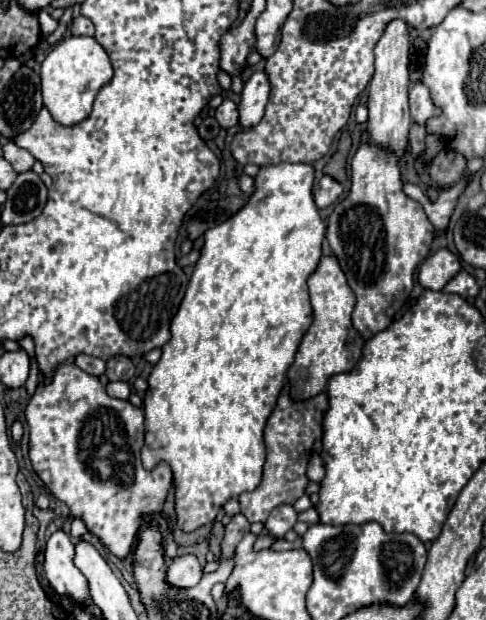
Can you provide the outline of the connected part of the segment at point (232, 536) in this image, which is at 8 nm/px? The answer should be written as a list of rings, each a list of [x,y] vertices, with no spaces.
[[[237,514],[231,518],[231,522],[225,526],[225,538],[223,538],[223,558],[231,556],[235,552],[235,546],[239,544],[239,540],[249,532],[251,522],[243,516]]]

